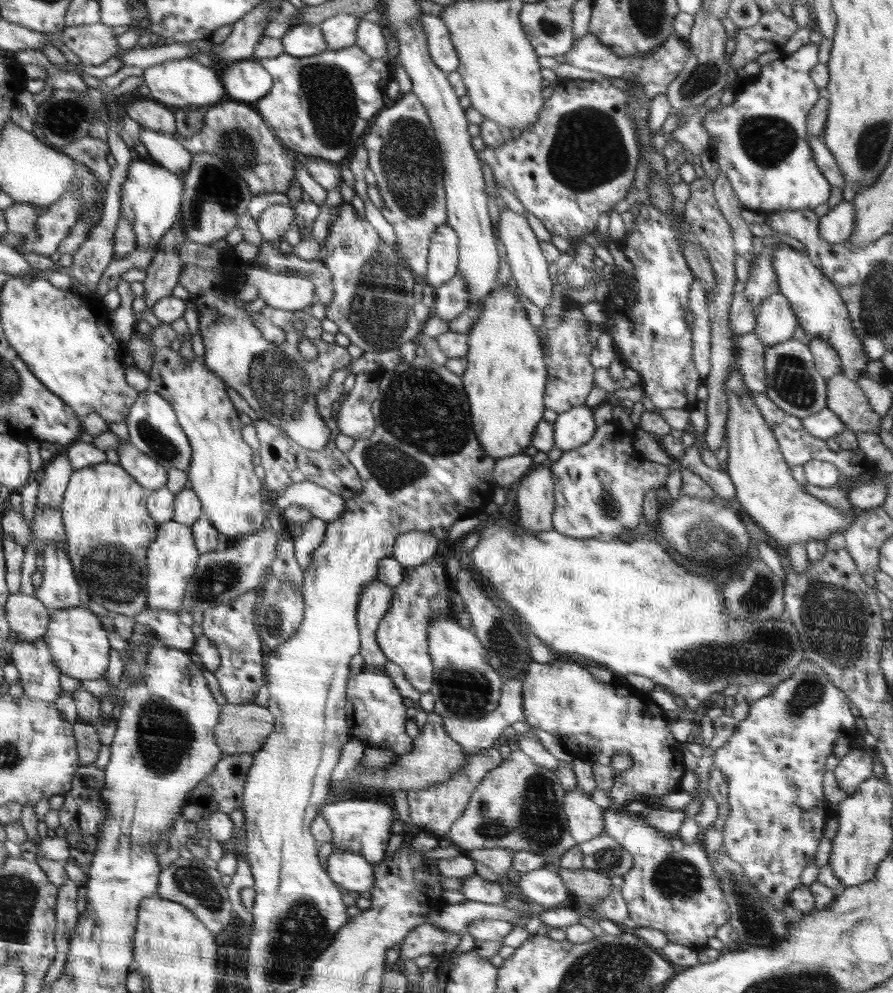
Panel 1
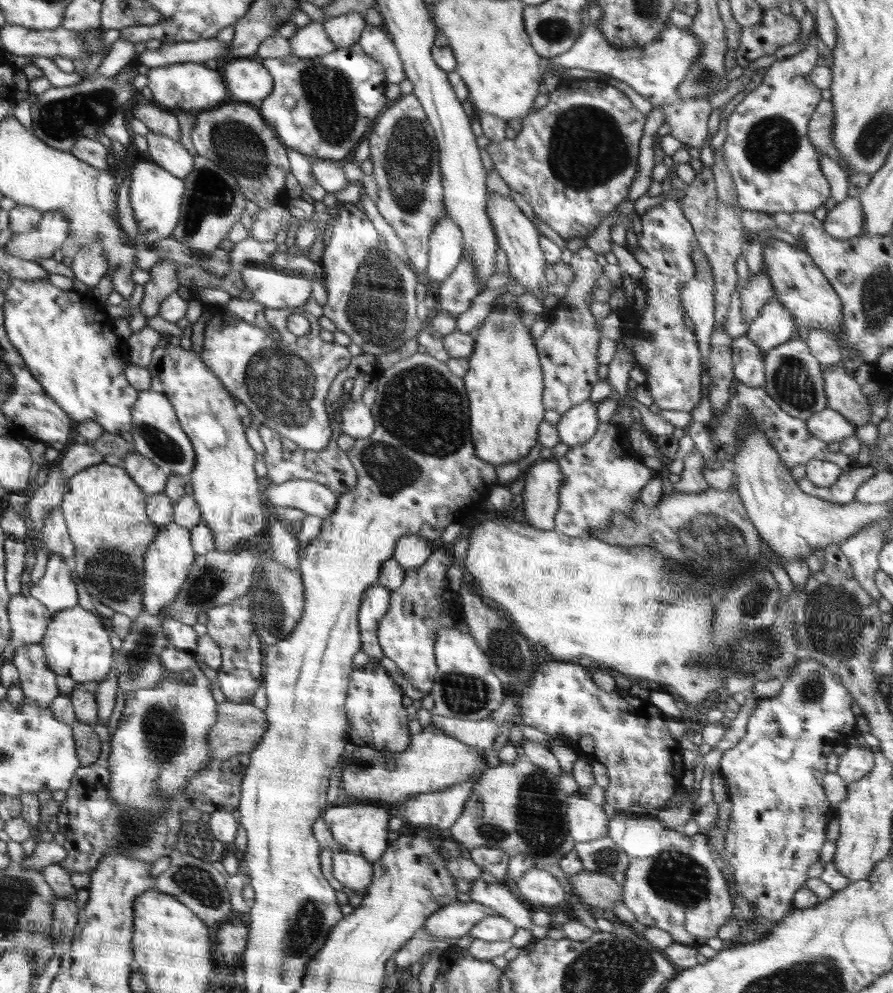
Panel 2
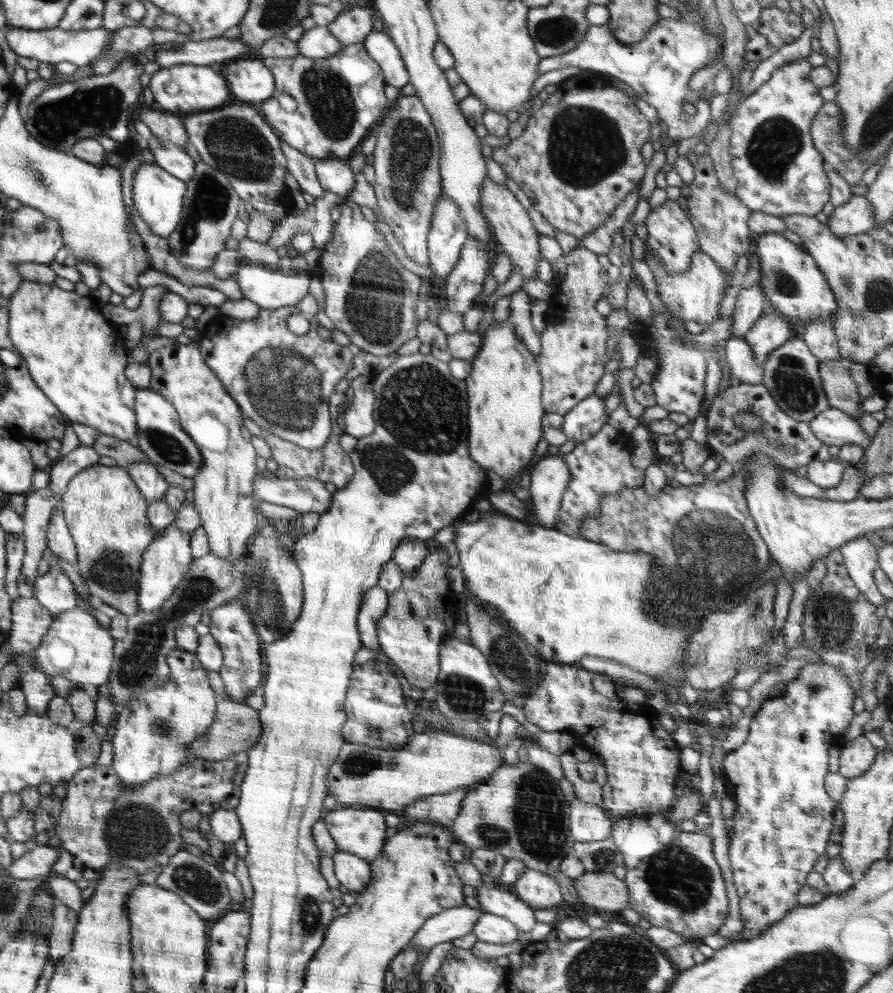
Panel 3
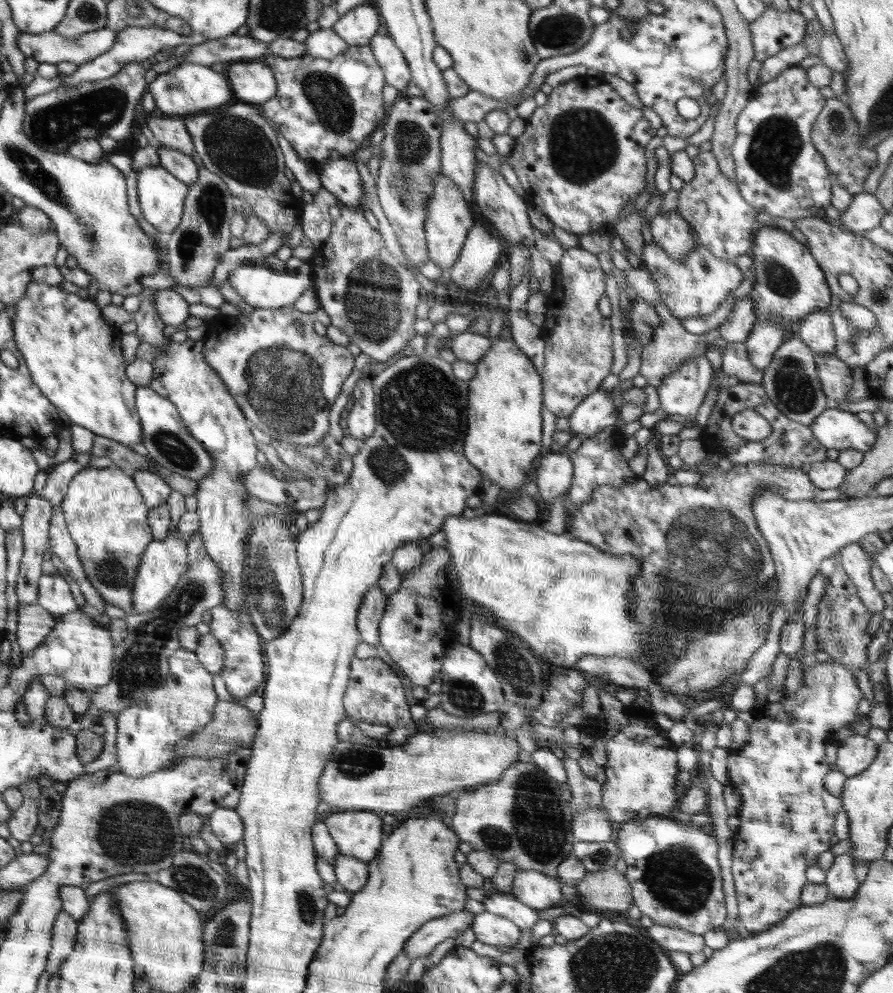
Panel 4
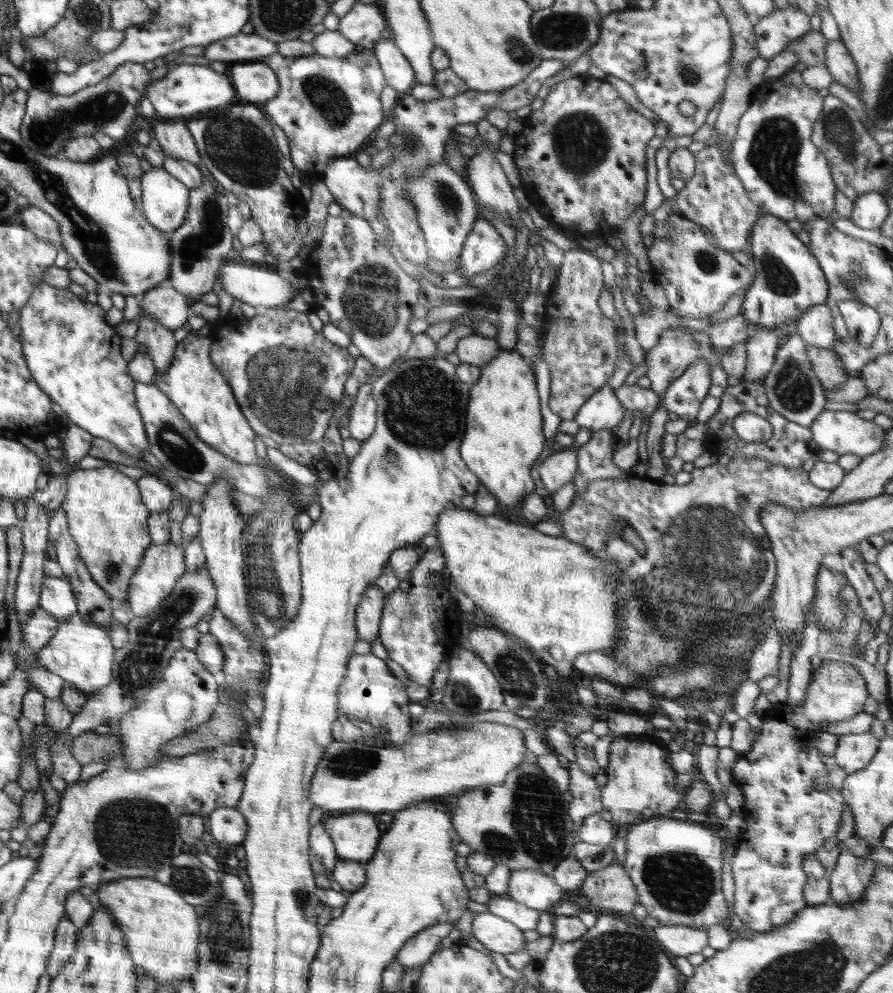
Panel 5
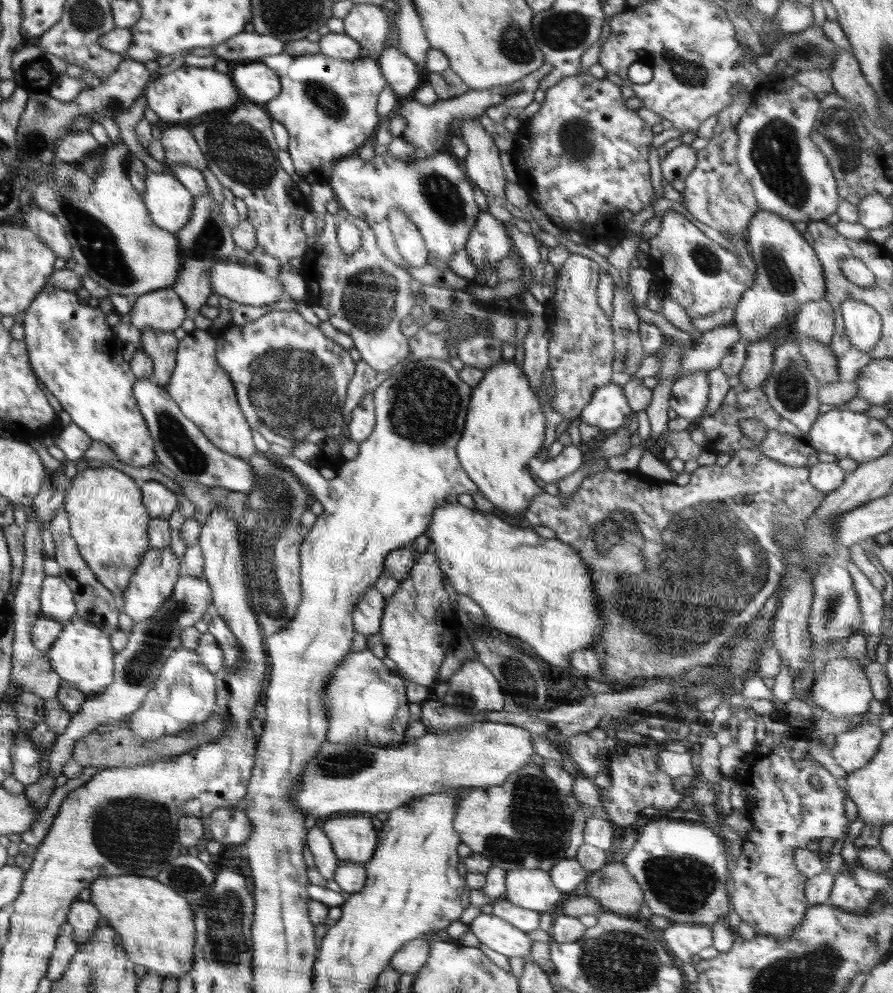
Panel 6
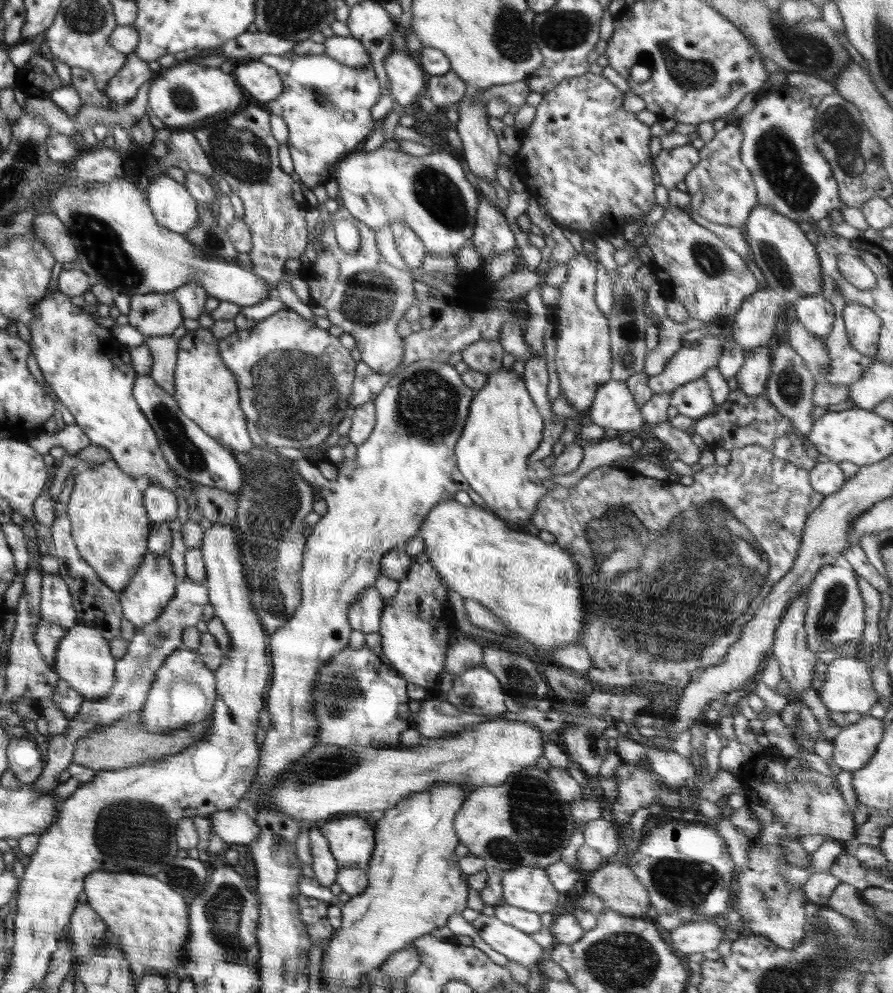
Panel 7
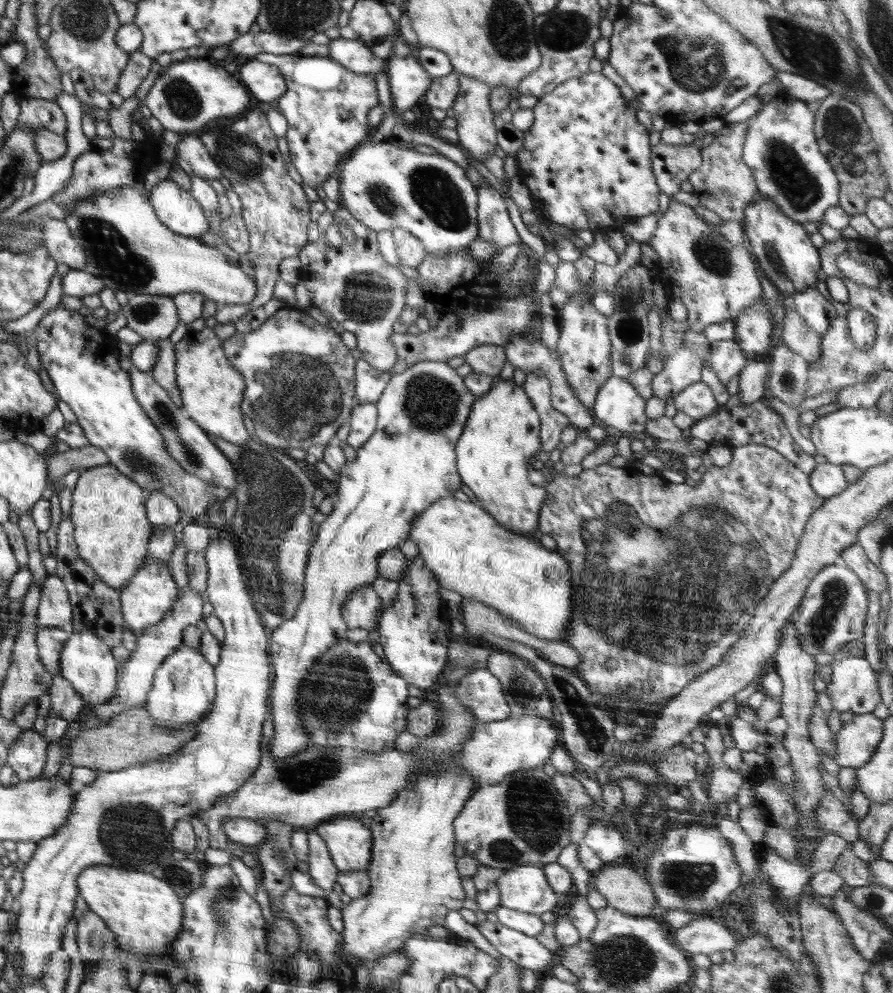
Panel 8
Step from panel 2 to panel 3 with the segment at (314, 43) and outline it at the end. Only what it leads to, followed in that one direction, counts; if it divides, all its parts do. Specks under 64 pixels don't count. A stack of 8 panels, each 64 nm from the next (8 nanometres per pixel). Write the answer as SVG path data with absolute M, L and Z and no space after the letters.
M319 25L305 30L295 43L299 54L310 59L331 57L344 47L327 26Z

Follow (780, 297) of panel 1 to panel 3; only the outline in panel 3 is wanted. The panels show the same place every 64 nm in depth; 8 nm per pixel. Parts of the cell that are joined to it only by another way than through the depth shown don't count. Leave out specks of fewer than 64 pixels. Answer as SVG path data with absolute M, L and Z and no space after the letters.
M766 307L760 318L745 332L744 340L748 342L754 354L754 360L760 367L768 362L768 356L782 346L790 335L790 320L774 307Z

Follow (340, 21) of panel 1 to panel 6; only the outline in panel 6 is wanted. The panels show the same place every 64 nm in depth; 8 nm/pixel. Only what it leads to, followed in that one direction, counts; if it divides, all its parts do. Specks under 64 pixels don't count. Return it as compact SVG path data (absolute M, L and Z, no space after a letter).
M364 3L353 5L351 11L342 19L344 34L360 43L364 55L379 64L382 49L390 43L387 39L391 15L381 4Z

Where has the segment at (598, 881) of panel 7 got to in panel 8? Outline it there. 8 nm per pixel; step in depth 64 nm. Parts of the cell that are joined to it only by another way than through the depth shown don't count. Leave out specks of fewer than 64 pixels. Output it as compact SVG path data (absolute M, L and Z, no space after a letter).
M627 863L604 865L595 873L594 884L607 906L623 913L646 917L657 905L646 879Z

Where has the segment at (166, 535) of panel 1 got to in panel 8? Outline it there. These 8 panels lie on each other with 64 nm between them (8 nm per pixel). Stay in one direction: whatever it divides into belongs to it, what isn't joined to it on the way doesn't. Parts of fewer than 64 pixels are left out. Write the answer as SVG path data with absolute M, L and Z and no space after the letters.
M149 555L143 568L140 568L135 577L128 582L128 585L119 591L119 594L121 614L125 625L129 626L138 638L144 634L144 630L150 629L164 620L168 610L172 610L172 603L177 602L179 590L174 583L169 568Z

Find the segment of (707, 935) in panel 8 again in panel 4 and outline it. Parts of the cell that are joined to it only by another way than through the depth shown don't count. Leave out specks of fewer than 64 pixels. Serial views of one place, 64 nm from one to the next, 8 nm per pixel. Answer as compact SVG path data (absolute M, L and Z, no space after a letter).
M655 924L645 931L652 940L655 940L667 952L676 950L691 954L699 952L705 946L702 934L686 932L681 928Z

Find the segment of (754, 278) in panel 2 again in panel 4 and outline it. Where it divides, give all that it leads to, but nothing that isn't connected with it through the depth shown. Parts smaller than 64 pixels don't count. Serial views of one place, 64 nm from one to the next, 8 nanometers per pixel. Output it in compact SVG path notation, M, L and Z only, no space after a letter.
M750 293L735 302L731 314L718 327L719 340L725 346L733 342L745 342L756 322L756 315L753 310L755 310L755 304Z

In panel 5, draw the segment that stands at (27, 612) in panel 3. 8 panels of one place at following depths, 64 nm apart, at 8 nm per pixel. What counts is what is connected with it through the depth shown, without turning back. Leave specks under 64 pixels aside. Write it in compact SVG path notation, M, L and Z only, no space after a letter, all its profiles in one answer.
M36 608L36 610L32 610L30 618L26 620L26 624L22 628L21 639L27 648L37 653L51 641L52 637L55 637L59 626L60 620L41 608Z

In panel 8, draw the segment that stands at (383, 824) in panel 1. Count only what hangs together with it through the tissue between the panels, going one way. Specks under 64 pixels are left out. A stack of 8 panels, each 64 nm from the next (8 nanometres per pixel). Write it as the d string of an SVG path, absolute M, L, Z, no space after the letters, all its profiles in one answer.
M336 820L315 826L326 843L333 863L342 872L367 871L371 861L372 836L364 820Z

